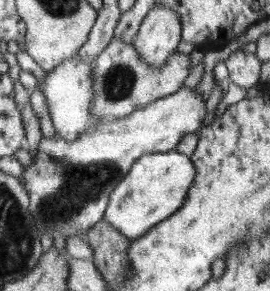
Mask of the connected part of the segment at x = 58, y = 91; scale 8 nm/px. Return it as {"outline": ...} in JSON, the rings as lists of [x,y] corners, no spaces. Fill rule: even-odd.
{"outline":[[[74,57],[65,59],[63,63],[56,66],[54,70],[47,71],[47,75],[38,81],[38,86],[49,104],[51,121],[56,134],[72,141],[81,138],[83,131],[95,126],[97,118],[92,116],[92,100],[95,100],[96,81],[93,80],[93,63],[85,63],[85,60],[75,60]]]}

